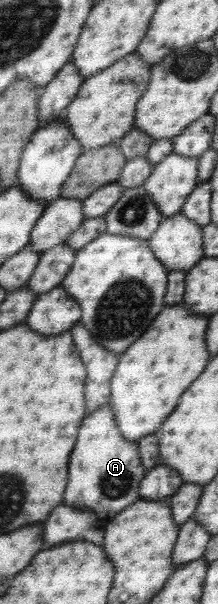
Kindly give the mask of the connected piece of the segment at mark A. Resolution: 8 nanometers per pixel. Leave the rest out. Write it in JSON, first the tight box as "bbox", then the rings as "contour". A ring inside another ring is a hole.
{"bbox":[65,404,146,519],"contour":[[[103,404],[93,414],[85,416],[75,448],[69,460],[69,484],[65,492],[65,504],[73,508],[87,506],[99,519],[112,519],[121,510],[137,501],[139,485],[146,470],[139,458],[137,442],[127,442],[119,428],[111,404]]]}

